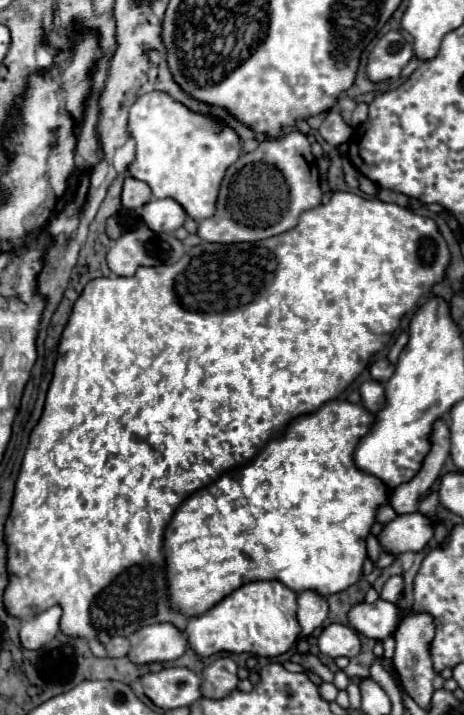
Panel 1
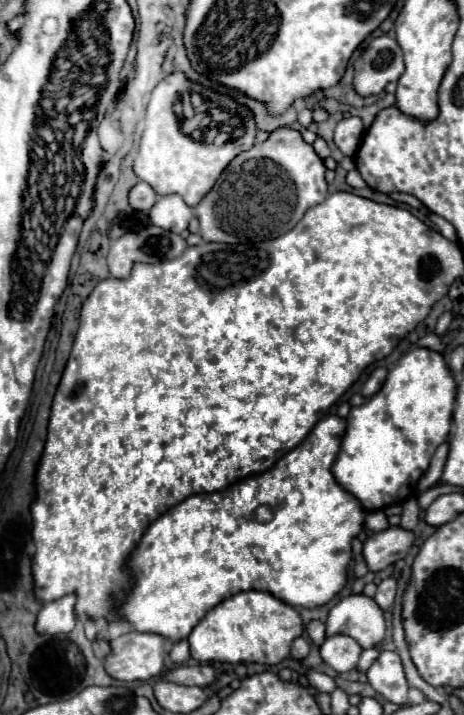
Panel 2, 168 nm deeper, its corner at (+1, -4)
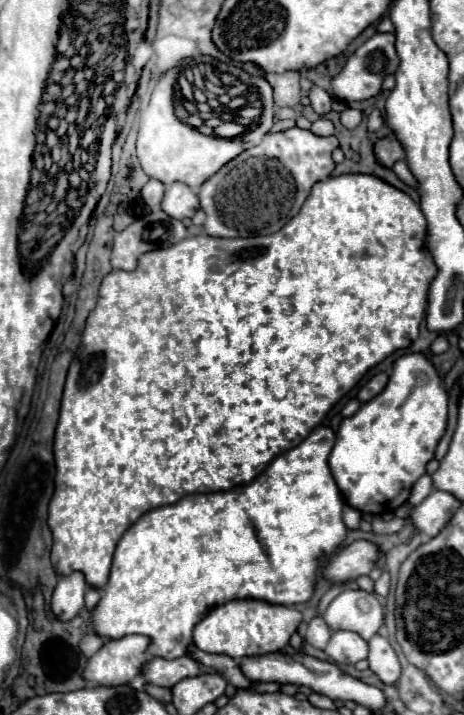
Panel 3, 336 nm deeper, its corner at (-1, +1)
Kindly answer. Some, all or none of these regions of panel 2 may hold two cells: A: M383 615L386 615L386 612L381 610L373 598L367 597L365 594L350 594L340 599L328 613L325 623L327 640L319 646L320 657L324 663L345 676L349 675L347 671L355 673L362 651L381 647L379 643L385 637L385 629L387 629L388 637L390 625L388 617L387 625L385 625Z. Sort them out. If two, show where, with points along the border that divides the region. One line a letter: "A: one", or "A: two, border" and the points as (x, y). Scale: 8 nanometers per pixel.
A: two, border (327, 637), (333, 634), (346, 634), (363, 649)

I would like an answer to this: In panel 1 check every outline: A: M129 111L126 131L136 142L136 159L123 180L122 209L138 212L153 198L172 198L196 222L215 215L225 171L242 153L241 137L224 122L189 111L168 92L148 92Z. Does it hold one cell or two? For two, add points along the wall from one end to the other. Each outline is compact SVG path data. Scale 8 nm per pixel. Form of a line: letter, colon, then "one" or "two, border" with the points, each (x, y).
A: two, border (129, 173), (131, 176), (143, 180), (149, 186), (153, 197)

